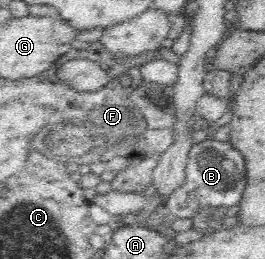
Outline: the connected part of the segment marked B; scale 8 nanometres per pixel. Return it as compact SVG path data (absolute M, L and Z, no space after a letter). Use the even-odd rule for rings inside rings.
M211 135L197 144L193 144L186 163L184 183L170 193L165 202L165 213L173 219L191 218L201 209L214 206L232 207L242 199L246 187L246 164L240 150L232 142L217 141Z

